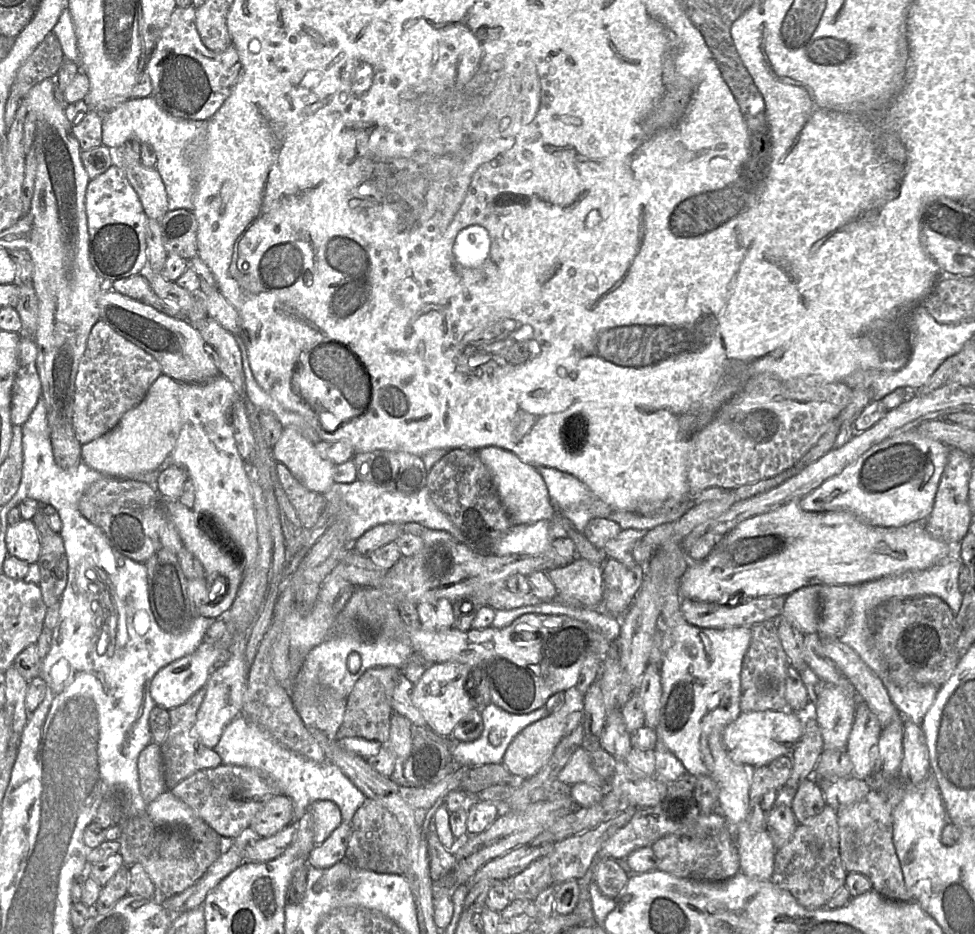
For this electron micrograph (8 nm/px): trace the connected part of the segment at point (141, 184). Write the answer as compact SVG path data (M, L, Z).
M115 163L125 170L126 176L137 192L146 215L160 221L168 212L165 185L157 168L145 167L142 163Z

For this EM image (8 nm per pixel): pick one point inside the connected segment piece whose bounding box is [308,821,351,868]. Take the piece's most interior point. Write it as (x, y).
(324, 855)

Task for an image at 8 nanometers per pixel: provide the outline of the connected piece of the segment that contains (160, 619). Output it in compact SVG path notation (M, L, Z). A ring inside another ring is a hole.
M165 547L158 548L145 562L147 568L148 594L151 611L158 626L170 634L184 632L192 618L190 616L187 582L177 554Z

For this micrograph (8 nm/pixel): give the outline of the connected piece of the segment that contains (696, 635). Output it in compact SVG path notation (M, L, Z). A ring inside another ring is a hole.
M680 591L673 593L659 611L671 633L671 643L660 666L662 698L656 738L682 762L688 773L708 776L717 783L719 813L734 829L740 871L754 879L772 880L775 845L768 831L752 832L739 826L749 809L749 768L734 762L722 741L726 726L741 714L741 671L752 638L751 628L710 629L689 625L680 610L683 600Z

